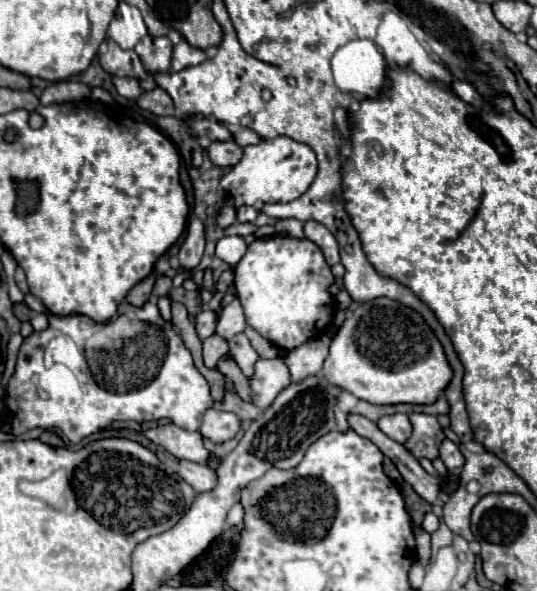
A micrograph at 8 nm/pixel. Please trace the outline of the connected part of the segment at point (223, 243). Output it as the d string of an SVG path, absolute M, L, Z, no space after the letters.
M223 236L217 242L217 256L235 266L247 252L247 242L241 236Z

